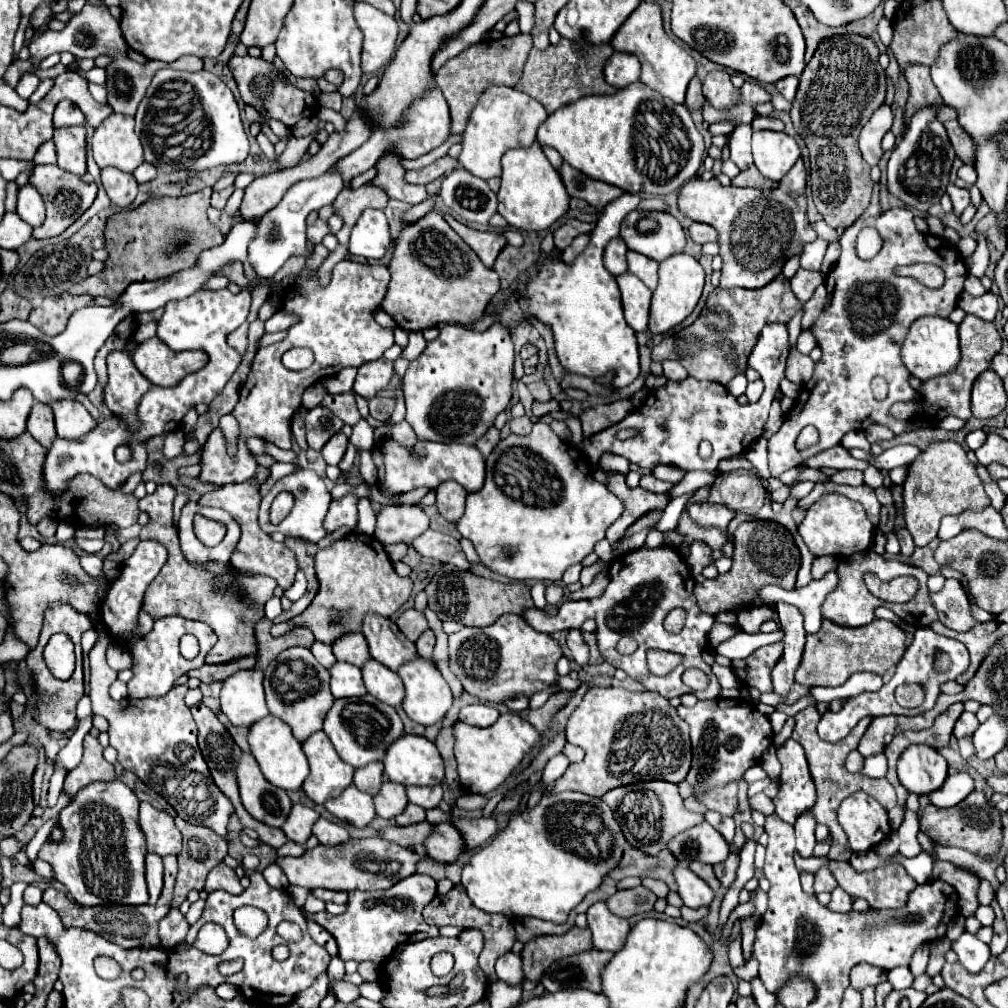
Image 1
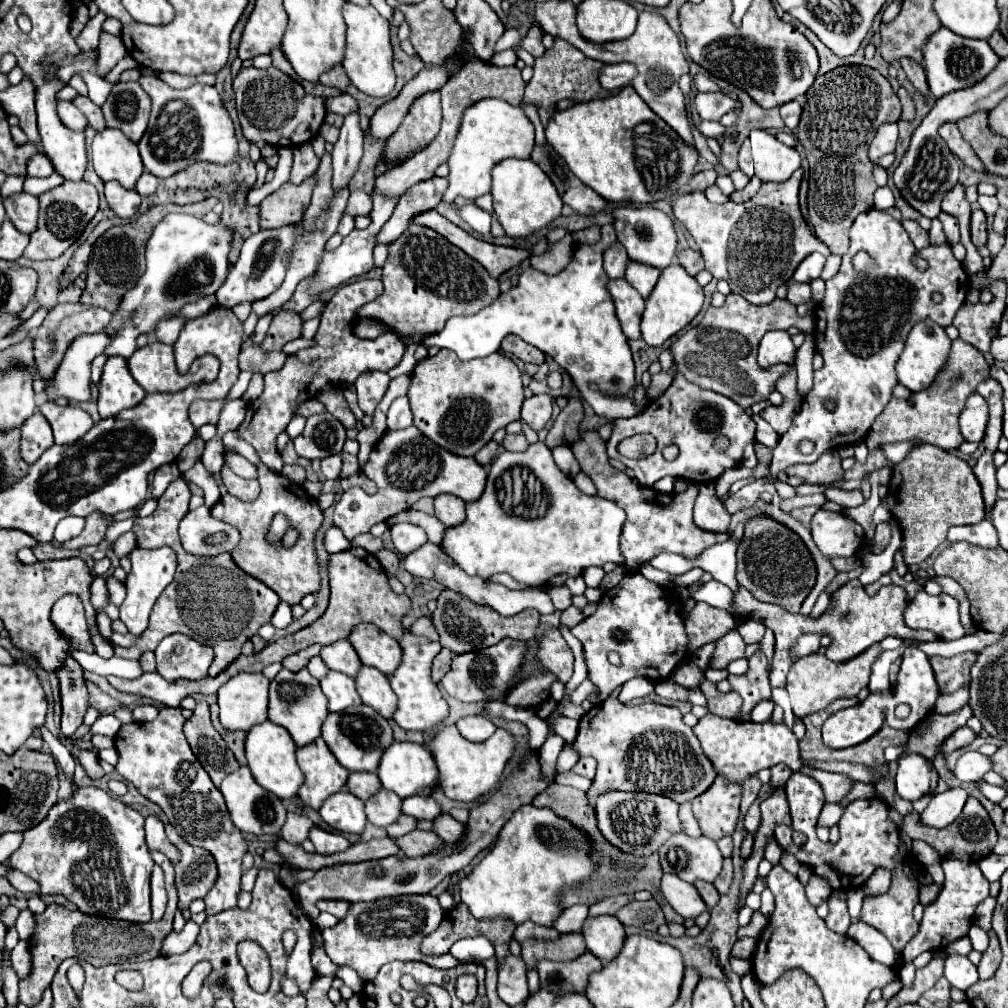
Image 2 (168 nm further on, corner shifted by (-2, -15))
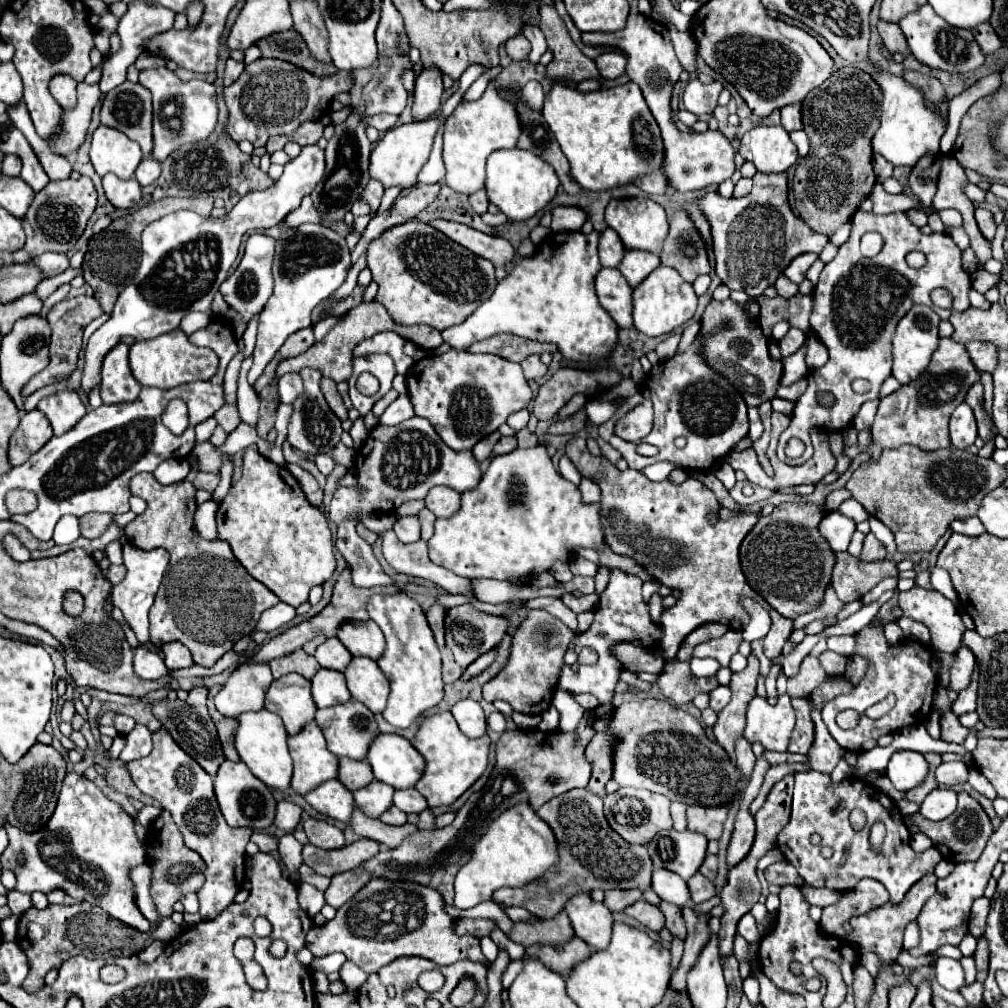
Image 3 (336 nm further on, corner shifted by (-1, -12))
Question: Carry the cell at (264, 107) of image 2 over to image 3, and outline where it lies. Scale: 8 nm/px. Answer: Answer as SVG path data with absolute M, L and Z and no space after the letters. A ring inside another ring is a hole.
M260 57L246 65L236 83L224 89L224 99L228 107L226 133L234 141L248 139L254 147L264 147L268 137L292 133L300 123L320 119L324 113L328 113L334 95L350 91L352 85L354 73L338 71L330 77L316 77L288 61Z

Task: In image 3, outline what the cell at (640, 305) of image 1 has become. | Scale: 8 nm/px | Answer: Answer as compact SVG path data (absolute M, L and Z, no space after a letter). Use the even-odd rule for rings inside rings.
M602 267L594 279L600 305L612 315L618 327L632 327L632 287L618 269Z

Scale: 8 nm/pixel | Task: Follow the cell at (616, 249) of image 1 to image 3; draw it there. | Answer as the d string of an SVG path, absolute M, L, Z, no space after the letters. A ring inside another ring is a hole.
M604 229L600 235L598 243L598 253L600 253L600 263L602 267L618 267L618 263L624 257L624 245L620 237L612 229Z

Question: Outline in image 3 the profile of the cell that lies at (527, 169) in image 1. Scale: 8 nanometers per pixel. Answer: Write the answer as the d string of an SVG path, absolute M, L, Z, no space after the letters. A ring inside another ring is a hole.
M500 149L492 151L486 163L486 191L490 203L498 205L502 213L508 215L510 221L524 221L544 209L558 189L558 177L546 161L540 161L534 153L524 149Z

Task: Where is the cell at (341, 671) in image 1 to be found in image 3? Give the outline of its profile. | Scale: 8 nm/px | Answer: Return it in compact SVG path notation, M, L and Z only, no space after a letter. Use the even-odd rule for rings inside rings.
M320 669L312 679L312 697L316 707L332 707L338 703L346 703L350 699L350 691L346 687L344 673Z

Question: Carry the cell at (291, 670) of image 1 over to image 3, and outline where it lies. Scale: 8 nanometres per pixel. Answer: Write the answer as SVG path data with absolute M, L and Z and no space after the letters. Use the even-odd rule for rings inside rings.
M296 673L276 679L266 693L264 707L282 717L288 735L298 733L316 713L316 705L310 695L310 681Z

